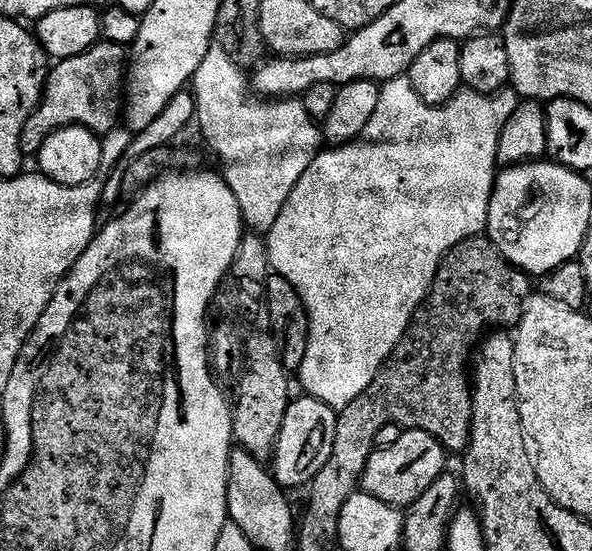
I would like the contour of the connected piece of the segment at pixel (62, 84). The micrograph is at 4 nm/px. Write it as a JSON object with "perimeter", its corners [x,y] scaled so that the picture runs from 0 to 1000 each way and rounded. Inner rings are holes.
{"perimeter":[[[171,73],[145,94],[139,94],[139,102],[100,107],[81,129],[81,143],[74,149],[74,172],[68,178],[64,196],[54,205],[51,218],[44,218],[44,232],[34,249],[37,278],[42,283],[66,281],[71,261],[78,261],[81,249],[113,229],[142,229],[166,247],[198,234],[199,216],[206,207],[206,165],[211,147],[213,91],[191,76]]]}

